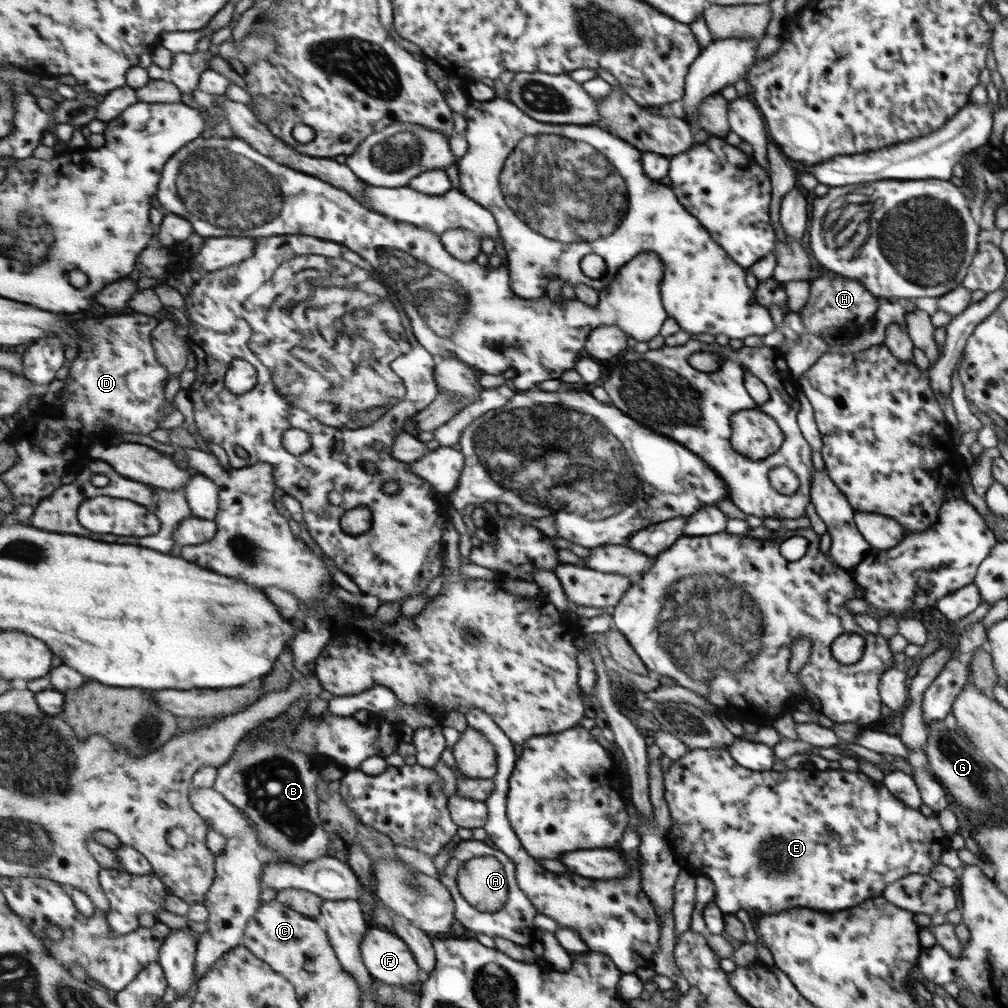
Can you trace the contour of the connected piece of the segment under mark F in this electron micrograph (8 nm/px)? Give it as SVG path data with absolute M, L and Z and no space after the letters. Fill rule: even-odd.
M368 926L361 945L363 962L377 982L409 986L423 982L427 974L419 968L414 953L398 933Z

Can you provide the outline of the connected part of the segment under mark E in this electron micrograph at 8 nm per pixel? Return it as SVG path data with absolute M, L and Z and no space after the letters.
M689 749L684 756L679 758L677 761L671 760L671 765L669 767L669 771L667 773L662 773L663 782L664 782L664 799L668 806L669 816L671 818L671 823L673 824L672 830L670 832L670 838L672 841L673 848L681 854L683 857L687 859L689 866L693 867L690 869L694 875L701 875L707 879L709 879L713 885L715 886L715 894L713 896L713 902L715 906L720 910L720 913L723 914L734 914L737 910L745 910L750 914L755 910L759 910L759 915L765 913L766 915L775 915L781 910L791 910L793 907L801 907L803 908L819 908L819 910L845 910L845 908L851 908L851 906L855 906L857 902L863 902L865 898L871 898L871 896L883 896L883 892L885 891L887 885L890 883L895 883L895 881L903 879L911 874L919 874L919 875L928 875L928 873L933 870L936 864L940 864L939 858L941 857L941 844L939 842L935 842L935 840L943 840L945 838L945 834L941 832L941 828L939 828L939 824L937 824L936 817L933 816L931 818L927 818L927 816L923 816L923 814L919 814L917 809L909 808L906 804L903 804L903 801L900 801L898 797L895 797L886 785L883 785L879 781L875 781L870 777L867 777L864 773L862 773L859 769L856 770L844 770L841 768L838 769L825 769L824 771L820 771L816 769L812 764L808 763L806 766L801 766L797 769L788 769L785 772L777 772L777 771L761 771L755 772L748 768L743 768L738 762L736 762L731 756L730 753L723 749Z

